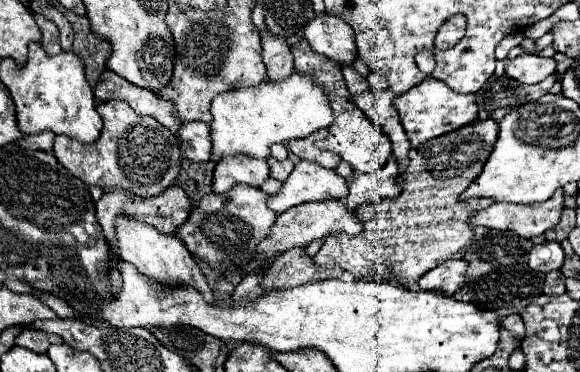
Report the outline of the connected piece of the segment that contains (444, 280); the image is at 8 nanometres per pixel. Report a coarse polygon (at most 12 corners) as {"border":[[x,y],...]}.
{"border":[[465,260],[425,272],[417,284],[451,296],[465,284]]}

